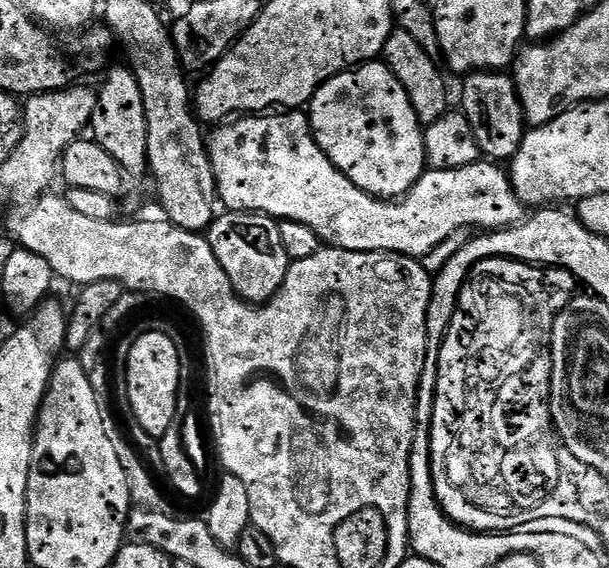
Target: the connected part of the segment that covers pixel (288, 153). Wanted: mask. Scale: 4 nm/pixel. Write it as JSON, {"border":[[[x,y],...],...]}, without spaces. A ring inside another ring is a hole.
{"border":[[[278,111],[273,115],[242,115],[237,119],[231,120],[229,123],[222,123],[211,129],[214,130],[212,130],[211,133],[209,130],[206,150],[210,152],[210,162],[214,168],[214,178],[218,184],[217,200],[221,202],[221,204],[223,201],[223,203],[226,204],[225,208],[227,210],[235,213],[265,213],[267,217],[273,217],[278,221],[304,223],[304,227],[312,227],[312,231],[316,231],[316,235],[323,243],[335,249],[356,251],[357,253],[396,253],[400,257],[421,259],[429,255],[436,247],[440,247],[440,243],[444,243],[444,239],[448,239],[453,233],[462,233],[466,231],[469,225],[476,229],[474,231],[495,231],[519,225],[524,220],[524,206],[522,200],[514,193],[514,187],[508,176],[507,170],[486,159],[480,159],[474,165],[460,167],[452,171],[430,169],[423,173],[422,178],[410,188],[405,197],[401,199],[383,199],[381,197],[373,197],[370,193],[365,193],[360,187],[356,187],[356,183],[352,183],[352,179],[345,177],[345,175],[330,162],[328,155],[324,155],[324,151],[316,143],[314,133],[310,130],[309,116],[307,116],[305,112]]]}

